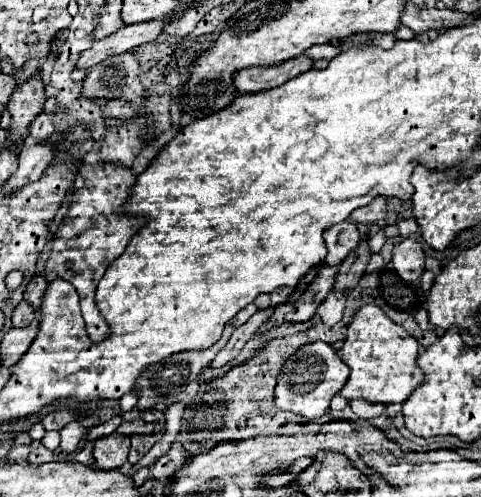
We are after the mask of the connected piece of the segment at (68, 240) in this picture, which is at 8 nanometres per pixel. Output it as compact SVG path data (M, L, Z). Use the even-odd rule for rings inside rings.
M107 162L83 164L81 166L83 186L73 192L73 200L67 216L59 224L53 240L51 256L45 264L45 278L51 282L57 276L71 282L81 296L81 312L87 324L87 334L99 342L109 334L107 322L95 306L95 288L105 274L107 266L123 254L131 236L145 224L139 218L127 218L123 214L123 202L129 196L129 188L135 182L135 174L125 166L115 166Z

